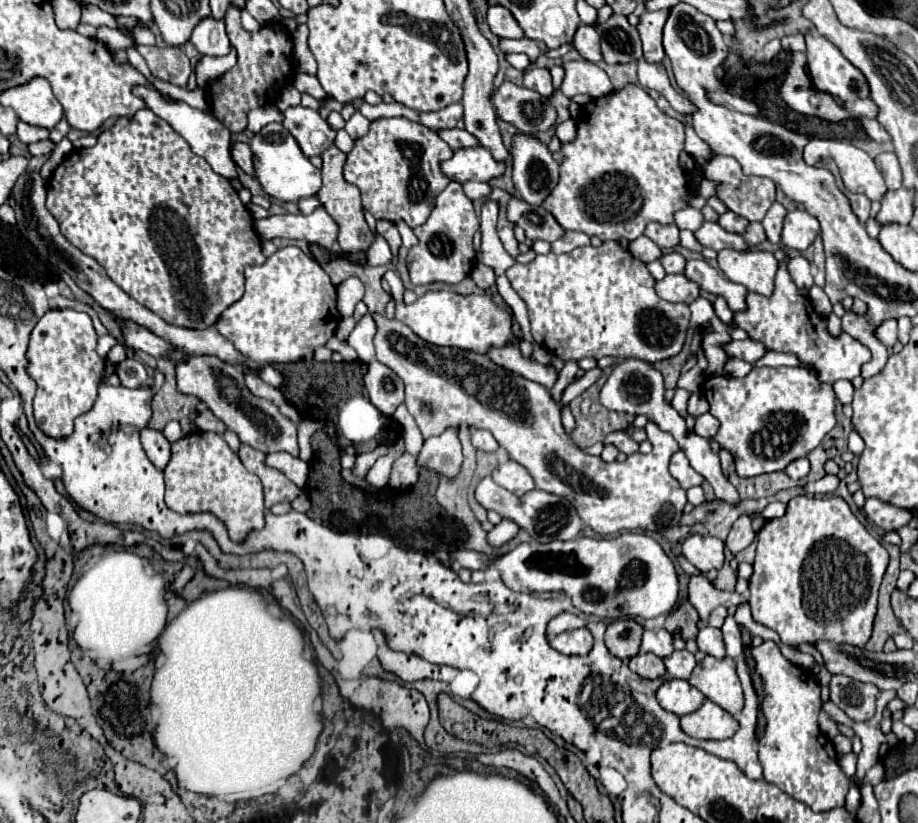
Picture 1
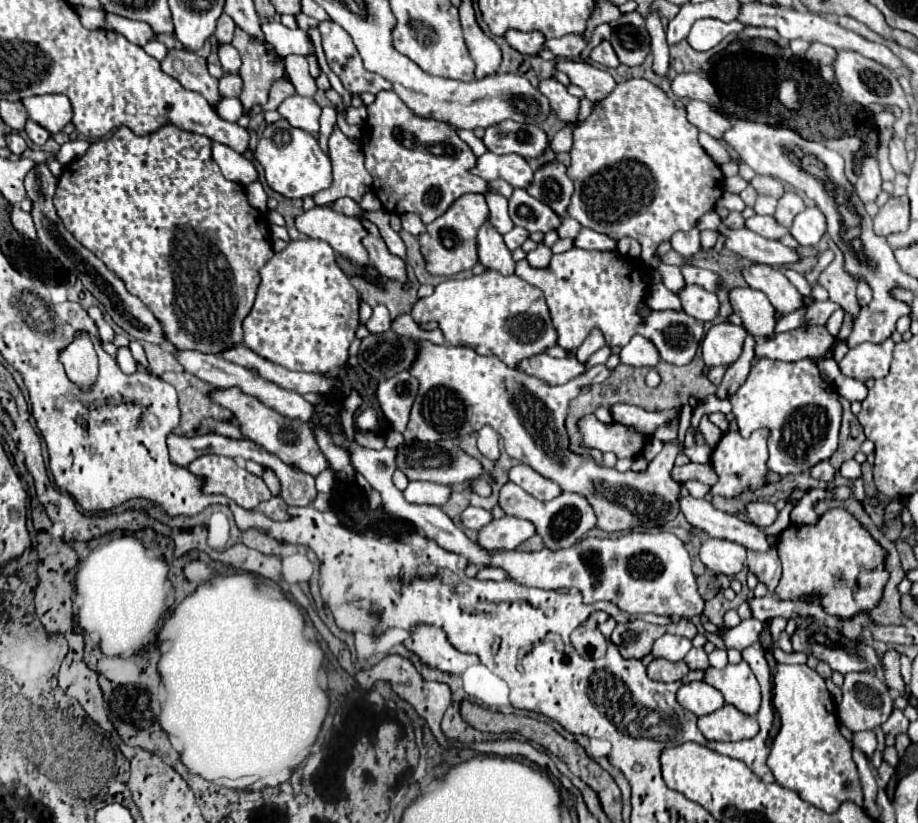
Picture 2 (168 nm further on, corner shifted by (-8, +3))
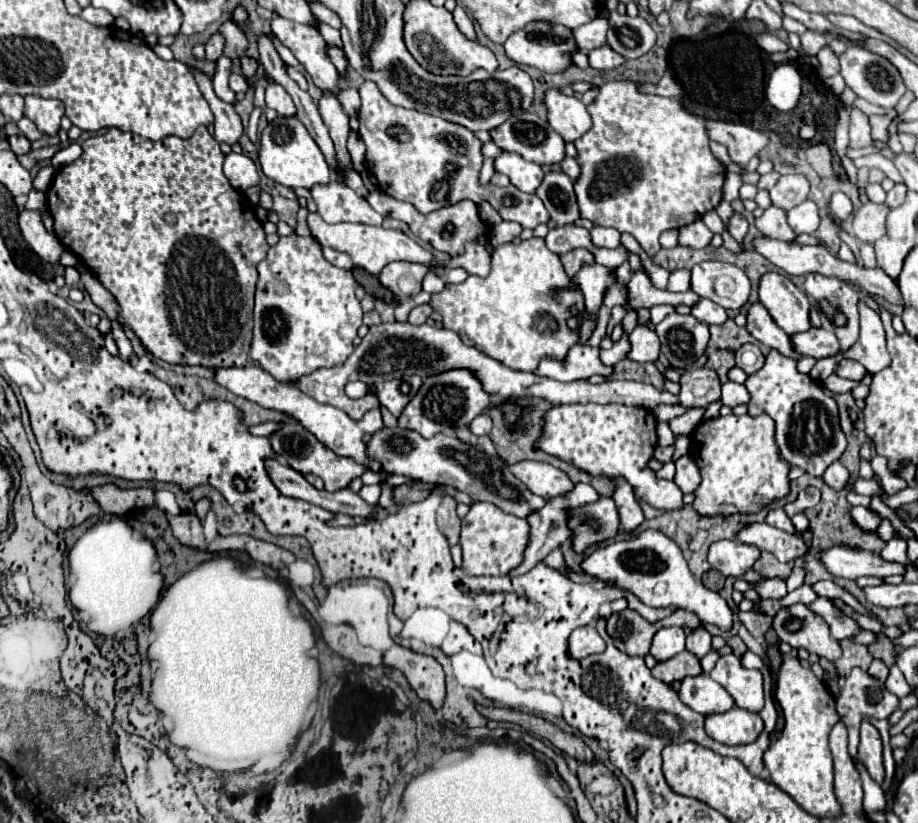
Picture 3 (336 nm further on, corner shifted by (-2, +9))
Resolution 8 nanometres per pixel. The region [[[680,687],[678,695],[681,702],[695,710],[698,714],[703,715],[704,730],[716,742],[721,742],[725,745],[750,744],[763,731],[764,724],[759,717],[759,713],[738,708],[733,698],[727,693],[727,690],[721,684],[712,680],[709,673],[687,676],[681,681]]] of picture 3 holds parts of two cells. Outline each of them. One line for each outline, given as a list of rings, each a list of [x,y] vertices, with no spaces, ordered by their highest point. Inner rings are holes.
[[[709,673],[687,676],[681,681],[679,698],[683,704],[698,714],[708,716],[727,712],[735,706],[735,701],[721,684],[710,678]]]
[[[736,705],[727,712],[704,716],[707,735],[725,745],[750,744],[761,734],[763,728],[759,713],[749,712]]]

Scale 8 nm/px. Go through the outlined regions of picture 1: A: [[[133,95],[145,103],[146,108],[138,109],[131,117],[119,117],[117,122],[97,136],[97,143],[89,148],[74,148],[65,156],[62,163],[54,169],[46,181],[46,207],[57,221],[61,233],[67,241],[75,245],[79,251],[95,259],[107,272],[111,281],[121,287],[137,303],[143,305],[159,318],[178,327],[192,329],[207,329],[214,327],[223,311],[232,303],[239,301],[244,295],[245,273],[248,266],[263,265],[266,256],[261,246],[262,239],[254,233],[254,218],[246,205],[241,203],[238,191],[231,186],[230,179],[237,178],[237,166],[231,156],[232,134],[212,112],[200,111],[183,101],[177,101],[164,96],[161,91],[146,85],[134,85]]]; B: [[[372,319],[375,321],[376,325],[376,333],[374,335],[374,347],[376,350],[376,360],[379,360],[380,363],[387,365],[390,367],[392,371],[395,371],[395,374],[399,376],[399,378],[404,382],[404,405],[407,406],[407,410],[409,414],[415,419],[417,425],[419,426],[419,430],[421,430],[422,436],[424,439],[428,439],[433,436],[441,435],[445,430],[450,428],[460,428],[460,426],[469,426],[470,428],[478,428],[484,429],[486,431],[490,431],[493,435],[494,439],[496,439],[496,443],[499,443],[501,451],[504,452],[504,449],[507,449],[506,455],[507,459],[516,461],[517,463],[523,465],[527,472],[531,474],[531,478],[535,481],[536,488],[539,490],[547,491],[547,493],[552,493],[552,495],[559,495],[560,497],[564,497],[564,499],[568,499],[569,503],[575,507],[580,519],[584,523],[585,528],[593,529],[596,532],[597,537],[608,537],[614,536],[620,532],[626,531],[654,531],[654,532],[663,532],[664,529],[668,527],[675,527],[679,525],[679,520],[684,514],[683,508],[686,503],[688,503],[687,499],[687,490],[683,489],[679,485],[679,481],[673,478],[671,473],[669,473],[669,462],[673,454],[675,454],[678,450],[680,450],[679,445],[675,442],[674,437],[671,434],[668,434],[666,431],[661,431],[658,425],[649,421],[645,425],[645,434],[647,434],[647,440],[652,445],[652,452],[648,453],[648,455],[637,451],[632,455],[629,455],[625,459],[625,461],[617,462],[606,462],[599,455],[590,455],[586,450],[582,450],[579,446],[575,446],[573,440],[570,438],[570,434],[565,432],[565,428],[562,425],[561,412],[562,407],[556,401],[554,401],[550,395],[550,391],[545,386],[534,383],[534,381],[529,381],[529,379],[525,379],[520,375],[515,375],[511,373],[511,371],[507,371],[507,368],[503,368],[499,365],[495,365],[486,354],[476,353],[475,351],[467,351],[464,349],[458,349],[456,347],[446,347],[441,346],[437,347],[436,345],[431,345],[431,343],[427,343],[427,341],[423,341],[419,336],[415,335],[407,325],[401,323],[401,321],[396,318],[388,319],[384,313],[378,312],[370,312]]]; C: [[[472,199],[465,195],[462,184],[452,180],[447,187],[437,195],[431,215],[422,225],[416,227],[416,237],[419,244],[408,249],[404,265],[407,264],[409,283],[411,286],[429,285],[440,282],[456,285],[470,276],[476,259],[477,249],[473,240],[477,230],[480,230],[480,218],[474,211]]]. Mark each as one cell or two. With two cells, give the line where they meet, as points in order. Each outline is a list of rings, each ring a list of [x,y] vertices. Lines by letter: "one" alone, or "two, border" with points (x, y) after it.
A: two, border (146, 108), (148, 107), (162, 118), (196, 154), (218, 174), (225, 176), (229, 180)
B: one
C: one

